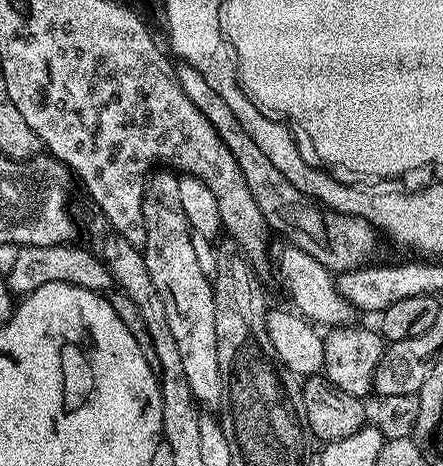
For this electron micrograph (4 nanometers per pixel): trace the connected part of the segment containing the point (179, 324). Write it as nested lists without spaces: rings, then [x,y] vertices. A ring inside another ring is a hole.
[[[157,171],[147,181],[142,214],[146,226],[146,242],[142,249],[146,270],[150,270],[150,278],[162,298],[162,306],[166,306],[166,322],[170,326],[170,334],[174,334],[174,342],[178,342],[186,382],[190,382],[197,405],[204,407],[205,404],[212,408],[216,404],[217,407],[224,399],[224,387],[218,370],[212,281],[202,274],[194,252],[194,233],[186,218],[186,210],[182,210],[175,171]]]

